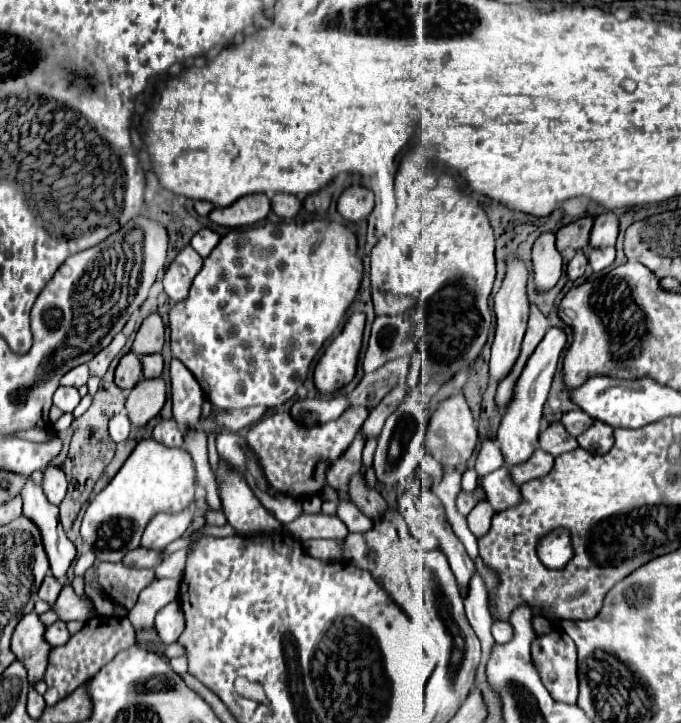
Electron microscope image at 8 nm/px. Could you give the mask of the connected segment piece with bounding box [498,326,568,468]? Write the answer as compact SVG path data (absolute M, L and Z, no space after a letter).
M564 326L548 328L544 340L538 344L534 354L530 356L530 360L528 360L528 364L524 368L524 374L518 380L516 396L510 402L510 406L506 408L506 414L502 416L502 422L500 422L500 428L498 428L498 442L500 442L500 450L502 450L502 456L504 456L504 462L506 462L508 468L524 464L536 452L536 442L540 438L542 406L546 402L550 384L552 384L552 376L556 372L558 358L564 352L566 344L568 344L568 336L566 336Z

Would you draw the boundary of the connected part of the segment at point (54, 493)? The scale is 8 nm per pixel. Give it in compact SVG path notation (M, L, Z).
M48 466L44 470L44 490L50 492L50 502L52 504L60 504L66 496L66 476L60 468L56 466Z

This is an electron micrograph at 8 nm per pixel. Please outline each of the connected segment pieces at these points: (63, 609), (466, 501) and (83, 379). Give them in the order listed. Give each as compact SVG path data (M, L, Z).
M64 586L58 600L56 600L56 604L54 604L54 610L58 612L58 616L64 622L70 622L70 620L86 622L88 618L92 618L94 602L88 596L78 596L72 590L72 586Z
M477 488L471 493L461 491L458 495L461 504L459 504L459 507L457 506L457 509L459 511L471 511L473 509L473 505L477 503L477 500L483 497L487 497L486 492Z
M80 364L80 366L72 368L72 370L70 370L62 380L60 380L60 384L80 388L82 384L86 384L86 382L88 382L88 378L90 378L90 374L88 374L88 366L86 366L86 364Z

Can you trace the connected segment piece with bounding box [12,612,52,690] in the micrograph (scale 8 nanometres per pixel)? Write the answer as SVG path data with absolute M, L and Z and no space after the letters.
M30 612L18 622L12 636L12 652L28 670L30 690L34 690L36 682L44 680L46 668L48 668L52 646L46 642L44 630L46 630L46 624L42 624L36 612Z

